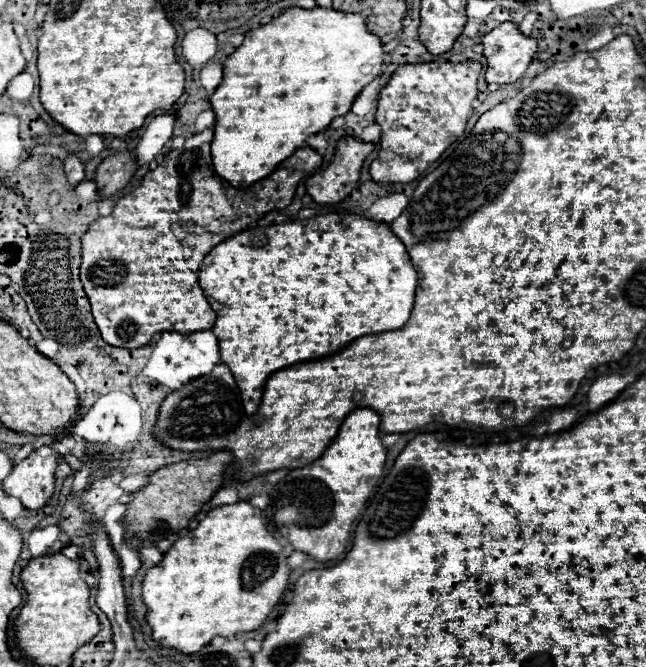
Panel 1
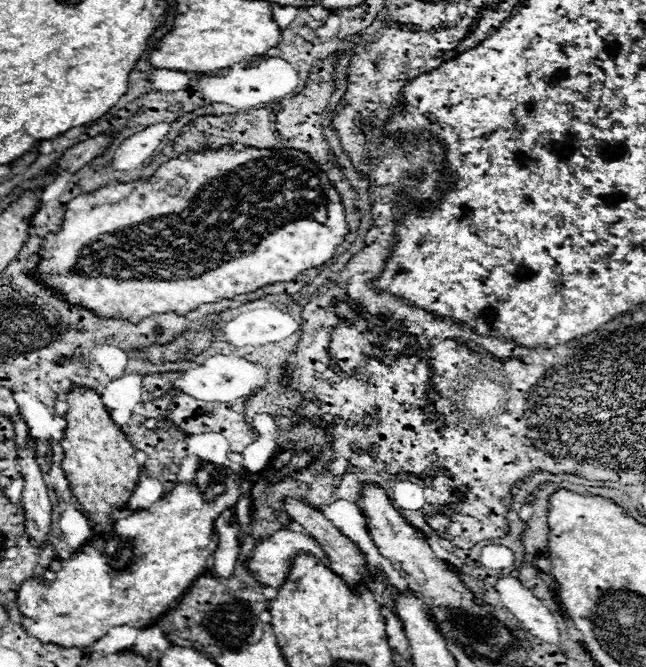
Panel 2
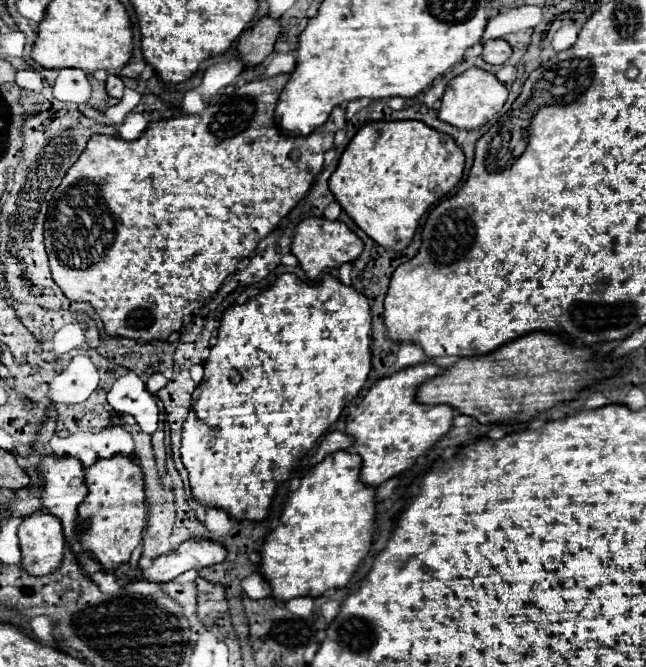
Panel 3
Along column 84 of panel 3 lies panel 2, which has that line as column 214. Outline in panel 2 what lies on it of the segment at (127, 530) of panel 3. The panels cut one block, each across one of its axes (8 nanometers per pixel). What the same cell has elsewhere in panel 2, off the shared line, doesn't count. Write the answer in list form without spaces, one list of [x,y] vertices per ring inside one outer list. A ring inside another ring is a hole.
[[[312,446],[310,450],[302,450],[290,458],[290,462],[276,470],[262,470],[258,474],[238,476],[228,472],[224,478],[226,492],[216,496],[214,500],[206,500],[202,490],[196,488],[196,484],[178,484],[170,492],[166,492],[158,502],[154,502],[148,510],[138,510],[132,516],[120,518],[114,522],[116,538],[94,538],[90,540],[82,550],[78,550],[70,560],[62,560],[62,570],[58,572],[58,578],[54,582],[44,580],[38,584],[36,580],[26,580],[18,590],[18,606],[22,612],[22,626],[24,630],[38,638],[40,642],[60,644],[60,646],[92,646],[96,640],[100,640],[104,634],[108,634],[114,626],[132,626],[132,628],[144,628],[152,618],[160,616],[172,602],[182,598],[182,592],[204,572],[204,562],[214,554],[218,544],[218,532],[212,532],[212,524],[224,510],[236,510],[236,504],[242,496],[242,482],[248,482],[250,488],[262,478],[270,484],[280,482],[284,476],[292,476],[304,468],[308,468],[320,454],[318,446]],[[130,540],[134,548],[134,558],[130,560],[128,568],[122,572],[116,572],[108,566],[108,560],[116,554],[118,542]]]

